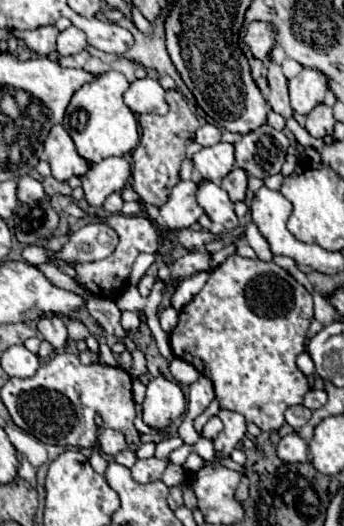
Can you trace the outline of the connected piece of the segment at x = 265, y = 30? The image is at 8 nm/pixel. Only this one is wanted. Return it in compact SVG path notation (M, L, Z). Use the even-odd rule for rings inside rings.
M263 21L249 23L247 33L245 33L245 43L249 45L253 57L263 61L269 55L269 51L273 49L273 43L275 43L275 35L273 35L271 25L267 25Z

